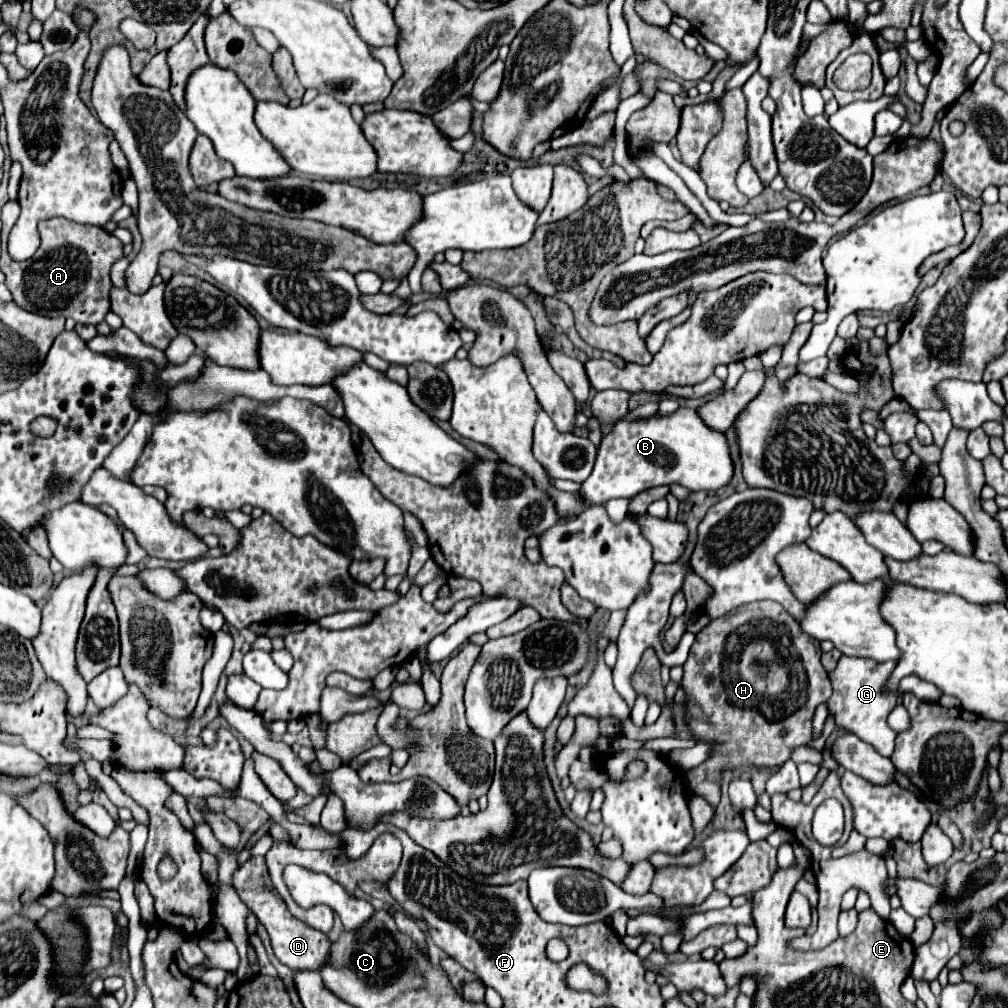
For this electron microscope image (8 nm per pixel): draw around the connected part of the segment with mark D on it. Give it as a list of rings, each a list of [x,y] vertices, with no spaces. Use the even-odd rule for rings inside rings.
[[[251,857],[247,863],[243,863],[233,873],[233,889],[237,891],[239,899],[257,915],[261,925],[267,929],[273,953],[283,965],[291,967],[293,971],[321,971],[323,963],[329,957],[329,937],[325,933],[301,923],[299,919],[295,919],[289,913],[285,901],[275,891],[273,883],[269,879],[263,857]]]

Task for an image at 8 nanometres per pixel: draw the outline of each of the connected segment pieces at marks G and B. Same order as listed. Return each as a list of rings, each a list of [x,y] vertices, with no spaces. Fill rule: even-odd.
[[[843,655],[839,659],[837,667],[829,673],[829,681],[833,685],[833,695],[827,701],[827,709],[829,709],[829,715],[835,719],[835,725],[859,735],[863,741],[871,743],[883,757],[889,757],[893,753],[893,745],[895,745],[893,741],[897,737],[897,733],[887,725],[887,717],[895,709],[897,697],[907,691],[913,691],[913,693],[917,693],[919,699],[927,699],[927,701],[941,699],[941,691],[937,687],[917,679],[915,675],[901,679],[897,691],[887,691],[887,681],[889,681],[889,675],[893,673],[895,665],[897,665],[897,661],[877,663],[875,659]]]
[[[679,407],[671,415],[617,421],[613,429],[603,435],[597,447],[595,467],[581,485],[579,497],[585,503],[595,505],[613,497],[633,497],[645,489],[671,483],[679,483],[689,491],[707,491],[727,485],[731,477],[733,461],[725,435],[705,427],[693,409]]]

